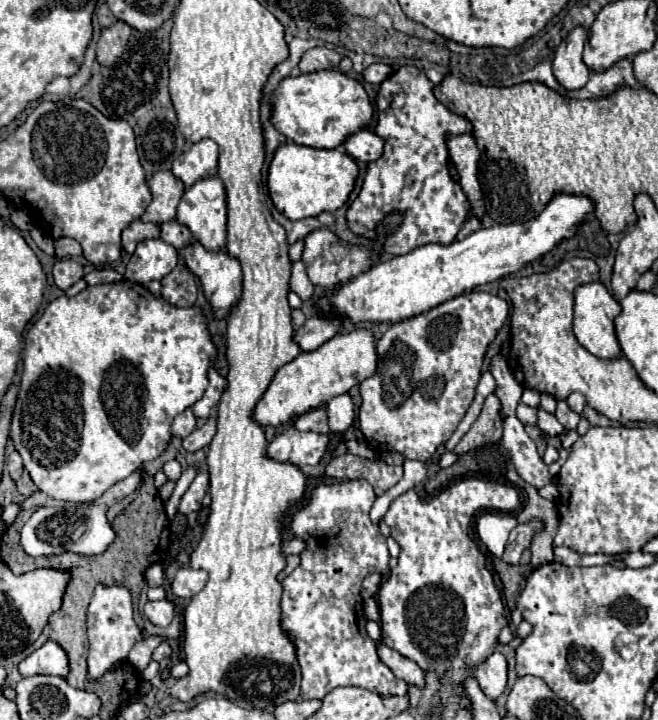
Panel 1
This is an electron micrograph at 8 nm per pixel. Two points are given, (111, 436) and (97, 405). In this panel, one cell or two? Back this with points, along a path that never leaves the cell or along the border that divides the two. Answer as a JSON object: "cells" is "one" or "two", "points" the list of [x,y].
{"cells":"one","points":[[104,421]]}

